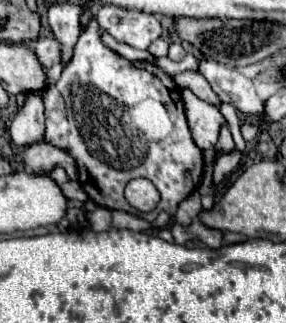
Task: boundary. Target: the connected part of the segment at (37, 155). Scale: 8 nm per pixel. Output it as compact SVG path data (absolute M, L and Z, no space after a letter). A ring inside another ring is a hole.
M49 142L43 144L33 144L23 150L23 162L29 166L35 174L49 174L55 166L65 168L69 180L77 180L77 166L69 154L63 150L49 146Z

